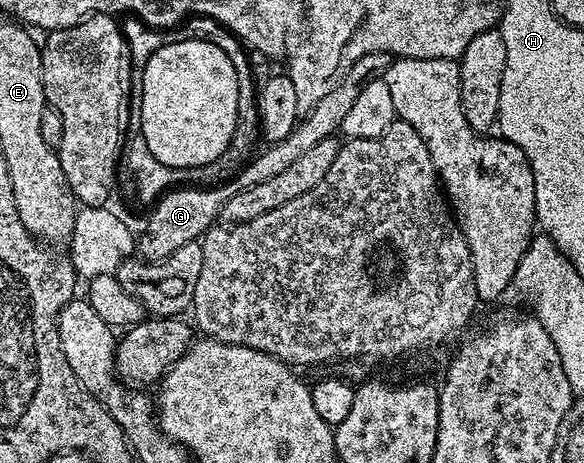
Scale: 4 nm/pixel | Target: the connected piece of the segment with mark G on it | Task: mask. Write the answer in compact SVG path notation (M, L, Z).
M384 51L366 53L366 57L358 57L358 61L354 61L350 70L336 82L334 89L330 89L330 93L326 93L326 97L322 97L322 101L318 101L314 109L310 109L297 122L290 137L265 146L252 162L247 163L240 170L238 182L233 181L211 187L181 187L159 196L151 208L152 216L149 217L144 232L139 232L138 235L139 258L147 259L150 263L157 263L170 257L174 249L182 249L182 245L197 242L220 219L220 210L223 209L229 197L238 194L242 188L253 187L262 181L270 181L270 177L283 173L289 165L294 165L294 161L298 161L298 157L303 157L309 149L314 149L318 141L333 138L340 131L342 121L346 121L348 110L354 105L358 93L362 93L362 89L366 89L370 81L382 79L392 60L393 56Z

